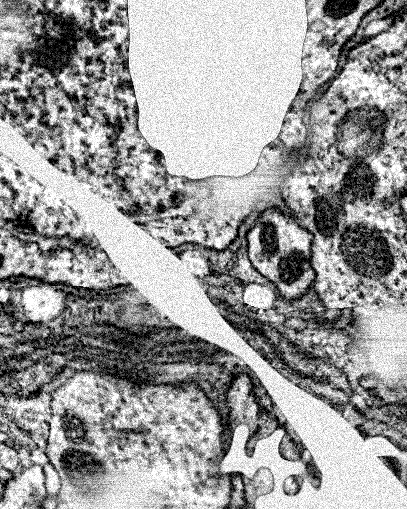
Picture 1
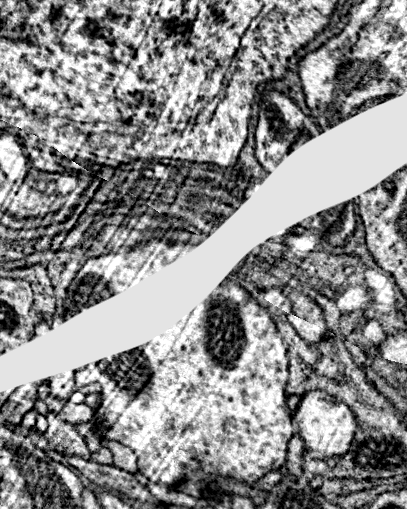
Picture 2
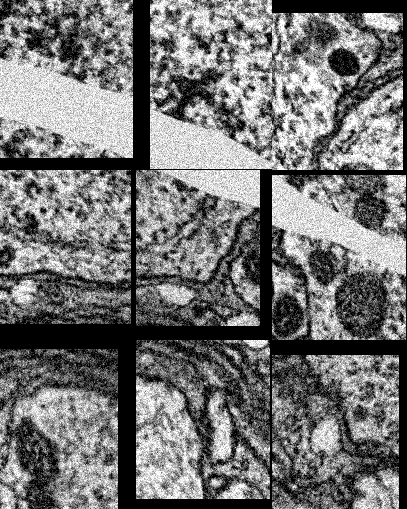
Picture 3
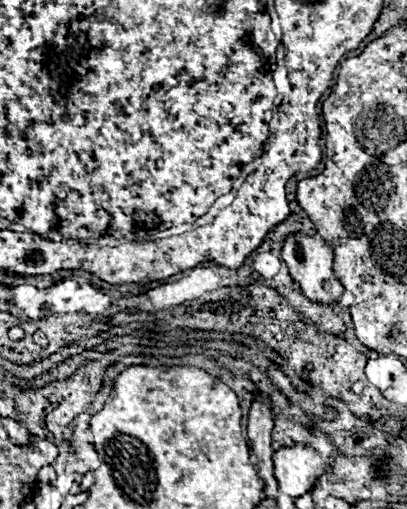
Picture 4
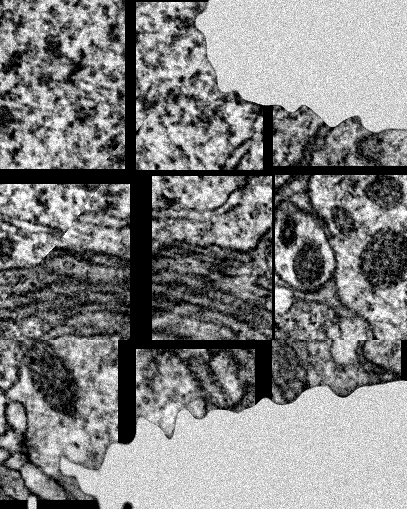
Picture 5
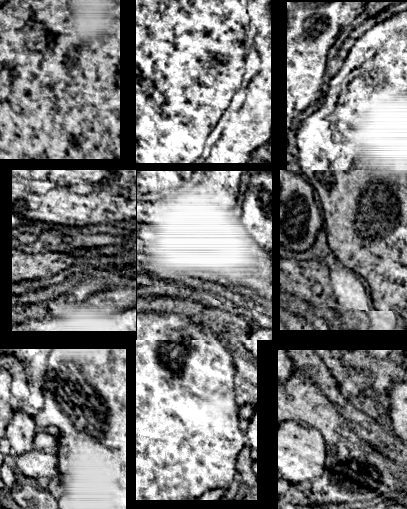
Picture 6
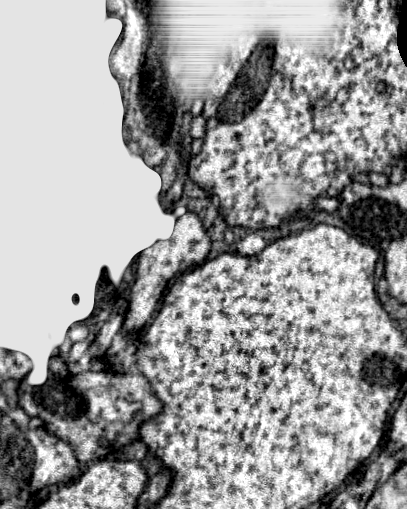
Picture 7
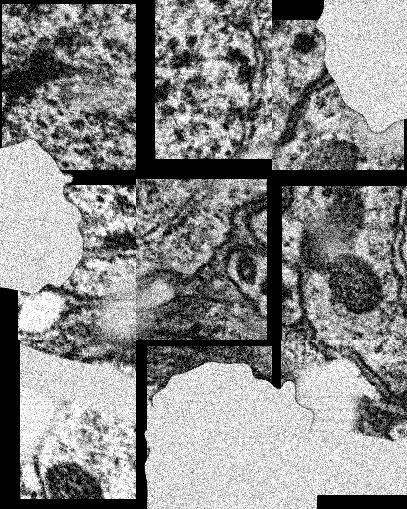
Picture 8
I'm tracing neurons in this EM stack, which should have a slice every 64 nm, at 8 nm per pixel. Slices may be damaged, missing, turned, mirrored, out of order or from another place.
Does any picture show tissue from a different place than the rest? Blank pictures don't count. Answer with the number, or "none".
7

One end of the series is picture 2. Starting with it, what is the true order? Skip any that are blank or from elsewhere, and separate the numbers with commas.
2, 6, 5, 3, 1, 8, 4

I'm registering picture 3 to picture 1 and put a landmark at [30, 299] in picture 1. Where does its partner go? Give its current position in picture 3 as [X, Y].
[15, 293]

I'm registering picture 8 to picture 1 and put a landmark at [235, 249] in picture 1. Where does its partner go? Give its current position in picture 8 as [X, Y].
[212, 267]

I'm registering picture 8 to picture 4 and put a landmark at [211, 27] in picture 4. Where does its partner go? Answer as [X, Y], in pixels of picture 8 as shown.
[189, 38]

